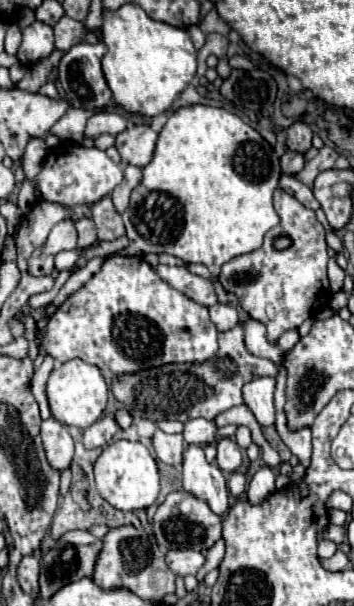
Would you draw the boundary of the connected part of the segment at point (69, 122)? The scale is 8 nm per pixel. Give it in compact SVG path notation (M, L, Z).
M69 109L53 127L51 131L55 135L59 135L63 141L73 141L73 143L81 143L81 135L83 135L83 127L85 121L93 115L99 113L103 109L93 109L93 111L85 111L85 109Z

